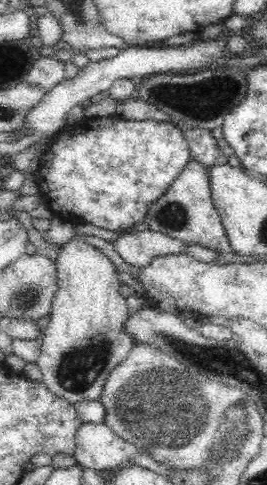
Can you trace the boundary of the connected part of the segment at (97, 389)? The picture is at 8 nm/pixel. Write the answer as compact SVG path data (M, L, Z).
M83 241L63 243L56 271L58 291L49 309L49 323L43 332L36 361L43 383L57 397L73 403L95 399L103 393L109 374L135 347L127 323L131 313L120 291L122 287L114 264L98 249Z

